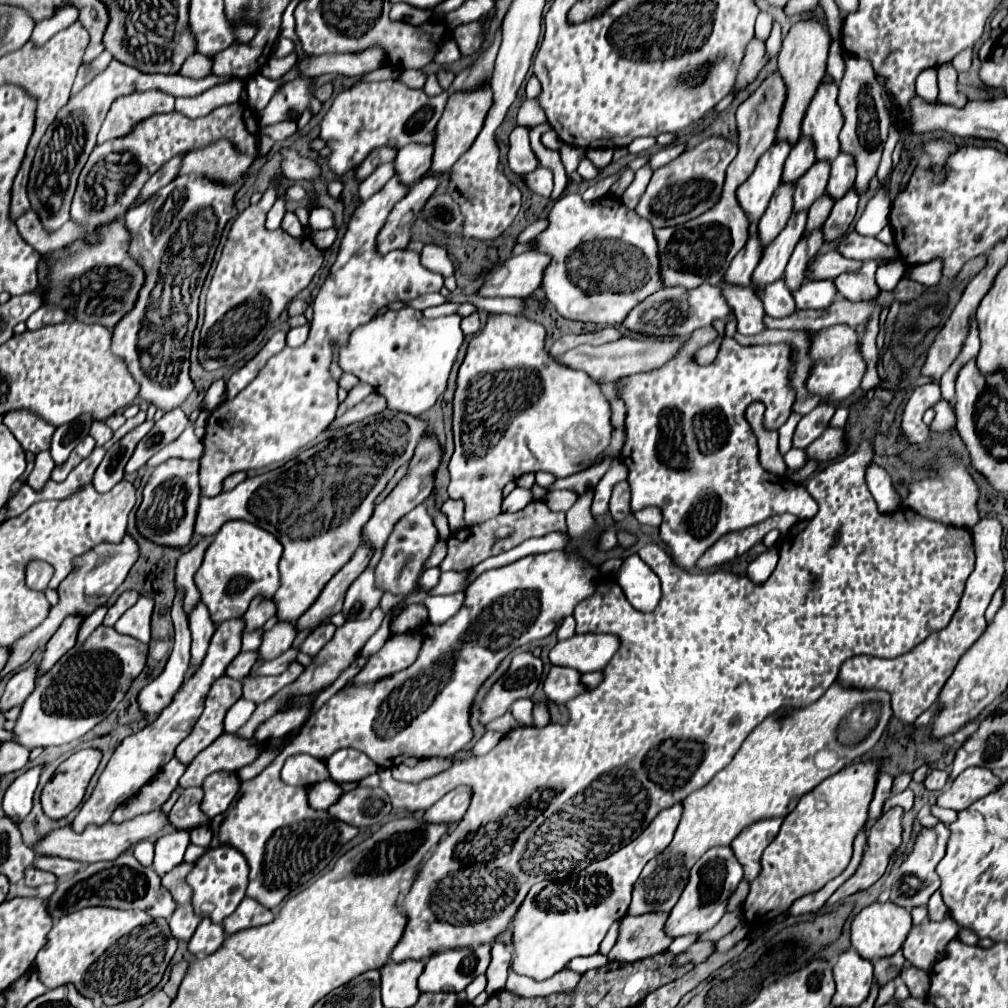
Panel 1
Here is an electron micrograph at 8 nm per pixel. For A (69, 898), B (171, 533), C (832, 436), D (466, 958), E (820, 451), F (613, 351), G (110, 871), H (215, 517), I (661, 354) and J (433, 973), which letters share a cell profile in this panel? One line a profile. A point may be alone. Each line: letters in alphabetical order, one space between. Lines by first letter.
A G
B
C E
D J
F I
H

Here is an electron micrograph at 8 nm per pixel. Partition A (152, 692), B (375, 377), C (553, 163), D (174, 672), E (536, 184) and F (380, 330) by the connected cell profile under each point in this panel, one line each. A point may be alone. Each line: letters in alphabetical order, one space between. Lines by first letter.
A D
B F
C
E

